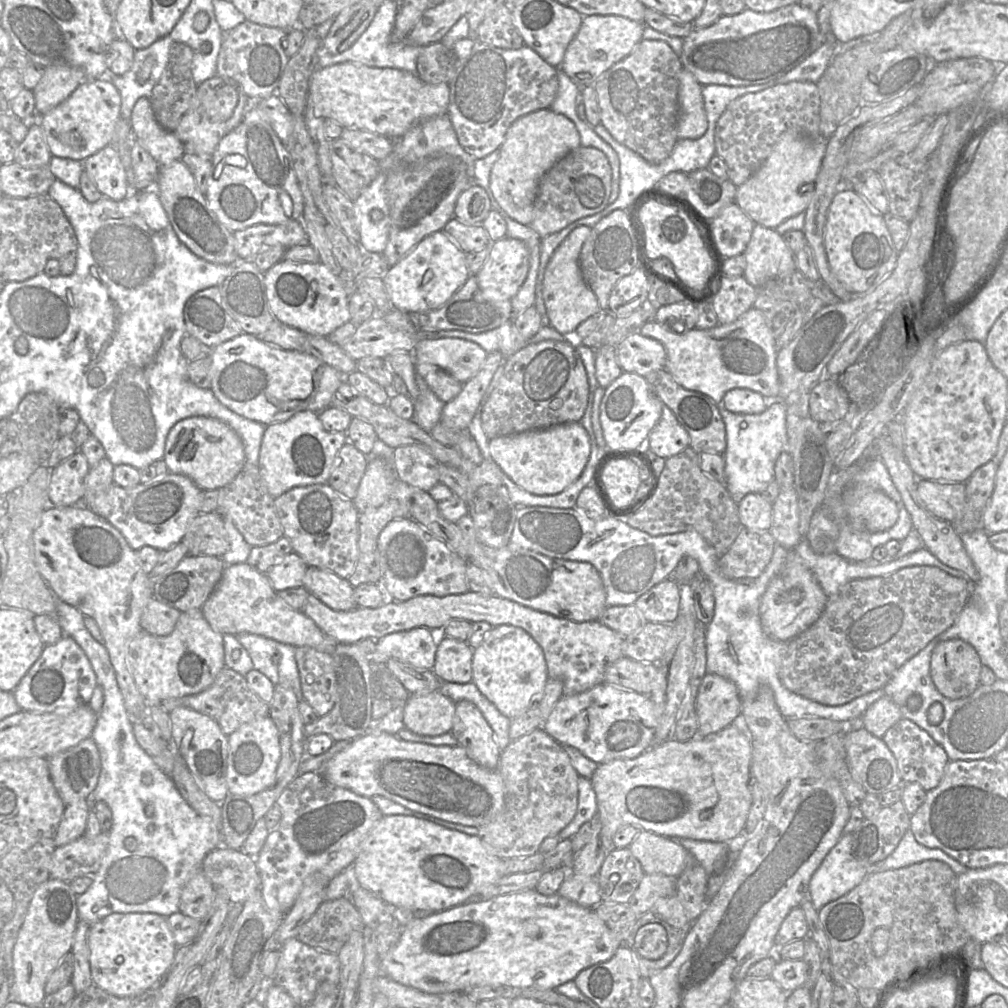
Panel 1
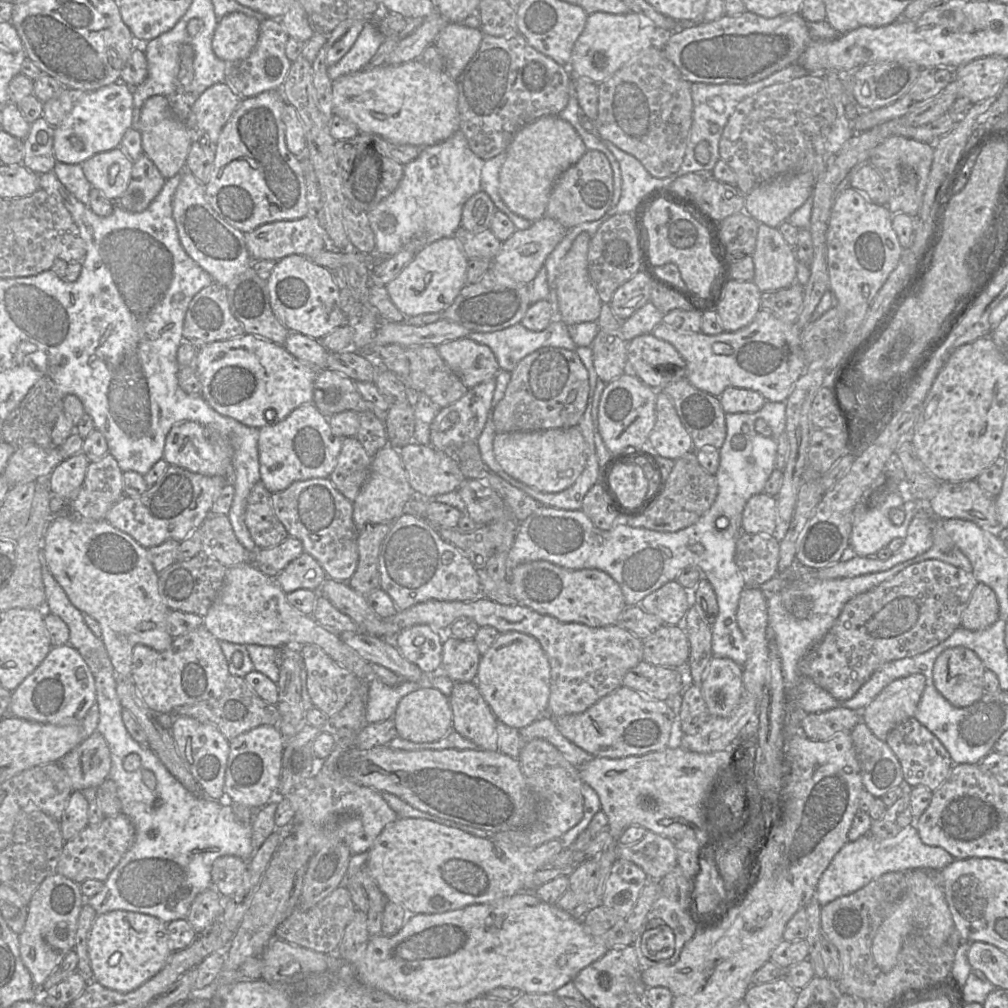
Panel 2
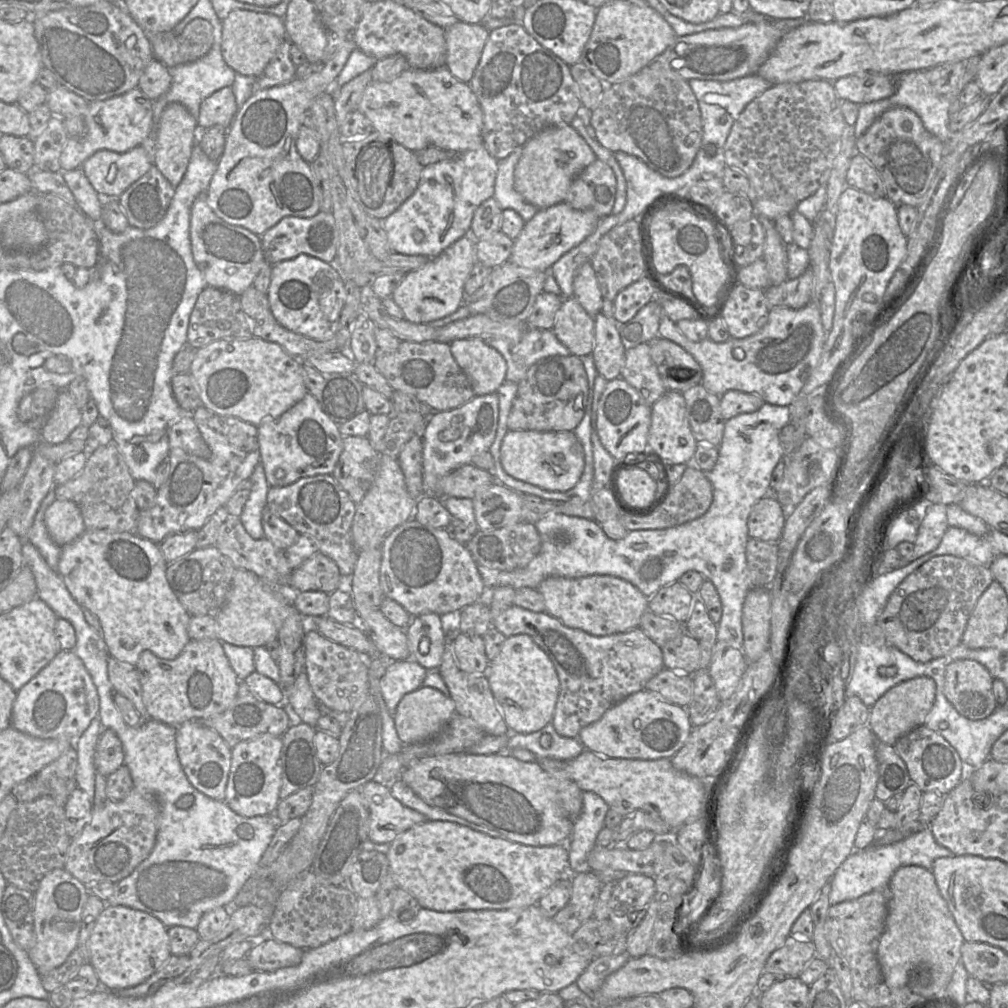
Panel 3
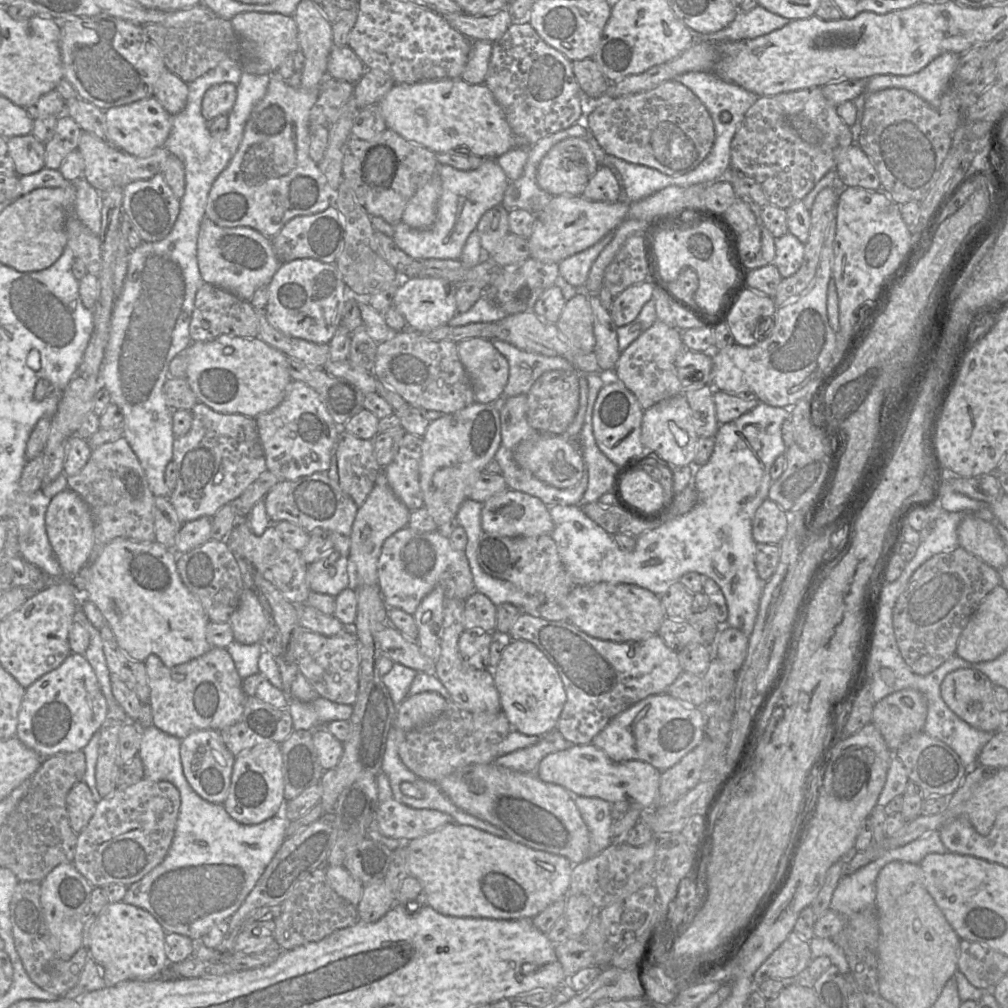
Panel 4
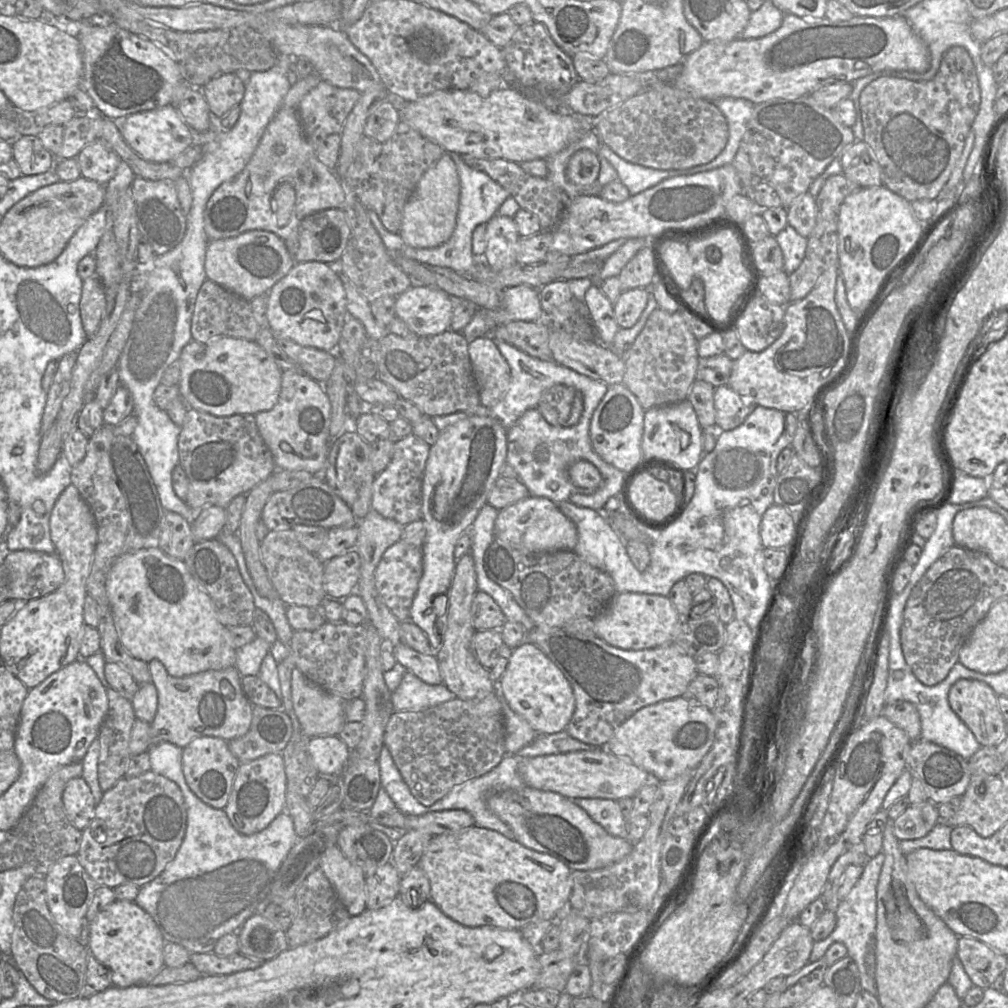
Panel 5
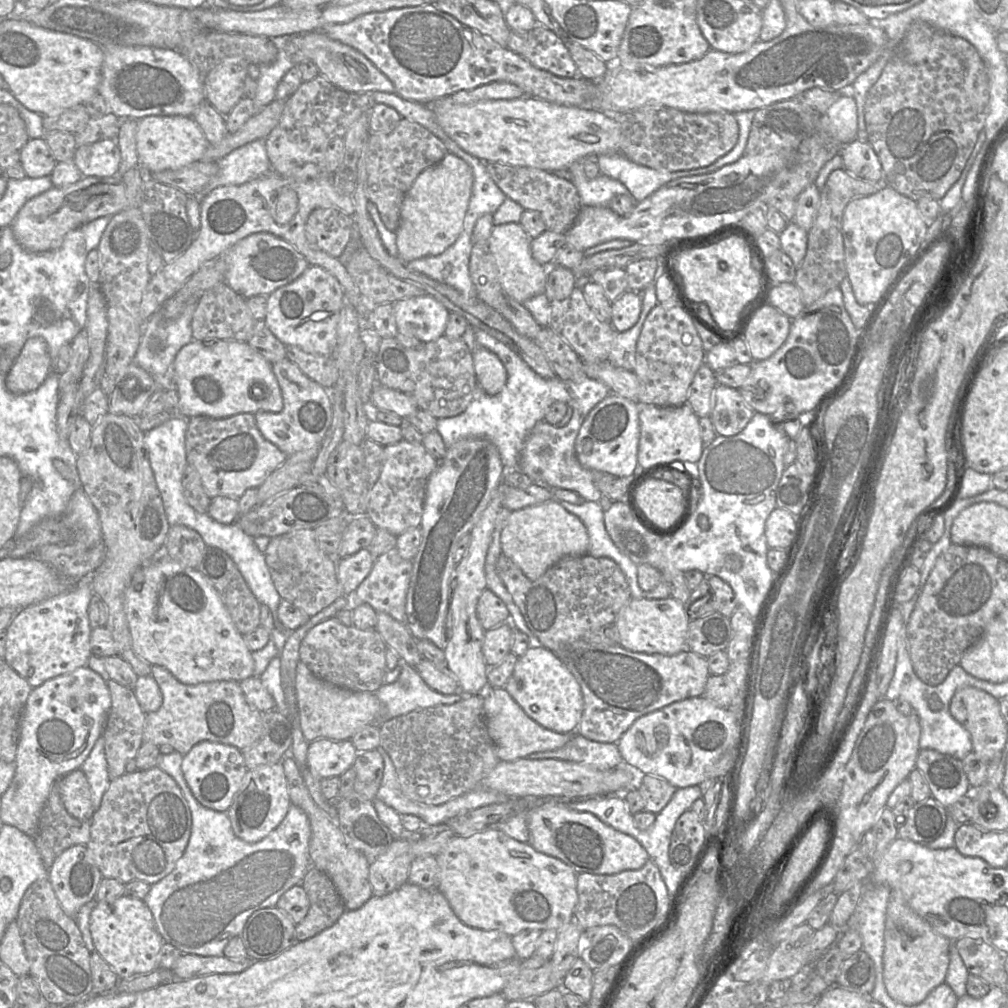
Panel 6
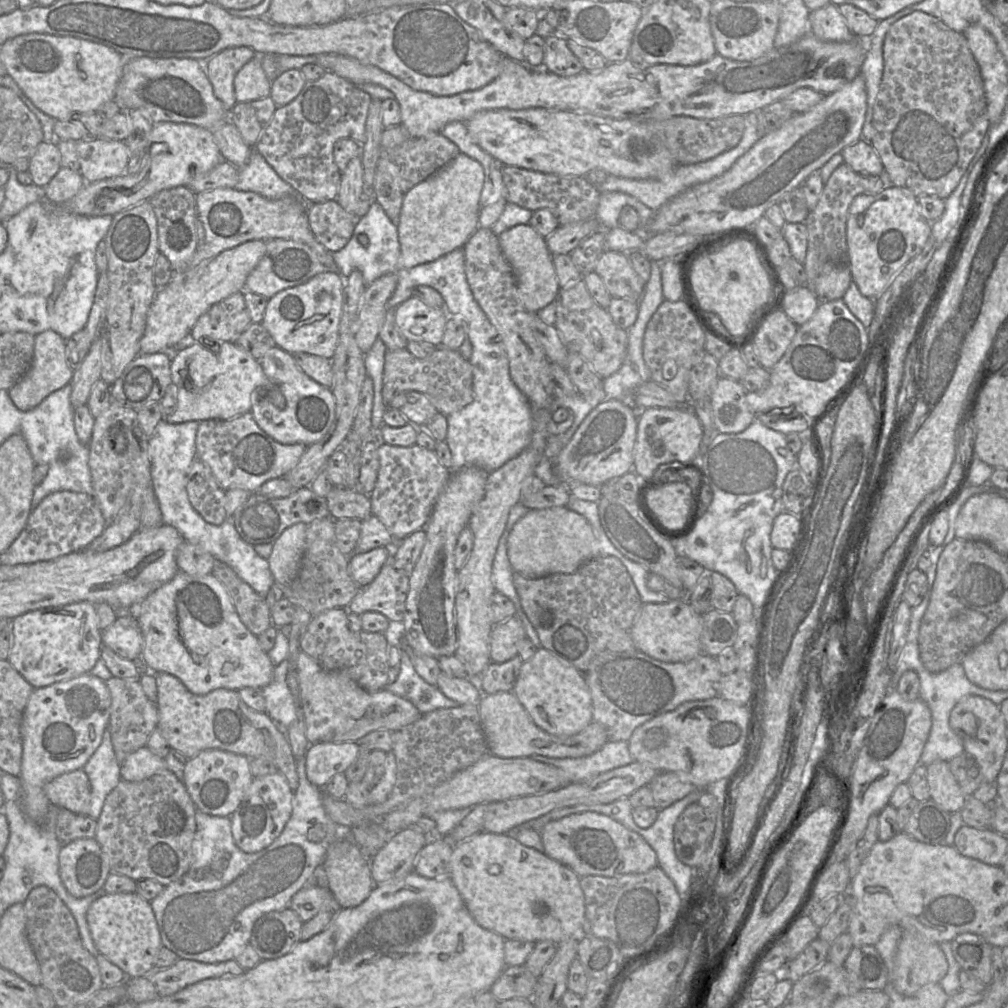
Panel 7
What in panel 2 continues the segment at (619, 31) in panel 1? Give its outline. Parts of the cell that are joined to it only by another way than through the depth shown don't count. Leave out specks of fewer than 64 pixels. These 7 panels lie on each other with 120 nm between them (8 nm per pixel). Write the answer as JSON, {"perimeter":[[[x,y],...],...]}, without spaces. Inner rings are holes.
{"perimeter":[[[602,11],[589,14],[584,30],[573,46],[569,71],[574,79],[582,77],[598,84],[635,56],[654,46],[654,41],[658,39],[658,29],[661,28],[633,11],[625,14]]]}

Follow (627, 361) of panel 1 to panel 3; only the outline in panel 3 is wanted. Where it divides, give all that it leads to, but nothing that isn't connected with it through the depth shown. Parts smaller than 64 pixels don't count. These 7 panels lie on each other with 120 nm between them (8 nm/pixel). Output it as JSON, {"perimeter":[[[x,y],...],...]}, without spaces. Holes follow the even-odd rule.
{"perimeter":[[[660,336],[647,343],[650,343],[651,358],[667,391],[683,393],[701,384],[701,366],[684,348]]]}

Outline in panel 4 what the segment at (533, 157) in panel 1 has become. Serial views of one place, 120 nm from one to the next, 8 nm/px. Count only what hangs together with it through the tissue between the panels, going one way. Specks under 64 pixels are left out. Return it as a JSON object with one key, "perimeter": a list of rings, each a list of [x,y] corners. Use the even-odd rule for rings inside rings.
{"perimeter":[[[570,137],[558,142],[546,153],[538,166],[536,181],[543,191],[552,196],[581,195],[598,167],[587,138]]]}

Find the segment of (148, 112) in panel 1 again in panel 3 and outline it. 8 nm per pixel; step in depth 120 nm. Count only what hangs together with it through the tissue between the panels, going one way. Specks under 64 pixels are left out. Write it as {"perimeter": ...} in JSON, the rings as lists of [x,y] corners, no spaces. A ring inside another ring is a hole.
{"perimeter":[[[180,103],[168,104],[161,114],[152,160],[174,189],[179,185],[186,172],[192,147],[197,141],[200,131],[196,119]]]}

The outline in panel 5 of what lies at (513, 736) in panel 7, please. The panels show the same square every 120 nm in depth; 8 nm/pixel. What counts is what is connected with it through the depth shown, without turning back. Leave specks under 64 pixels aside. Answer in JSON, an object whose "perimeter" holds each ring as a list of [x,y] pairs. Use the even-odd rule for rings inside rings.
{"perimeter":[[[501,700],[501,705],[505,727],[506,755],[515,755],[523,747],[529,745],[538,734],[524,717],[510,708],[506,701]]]}

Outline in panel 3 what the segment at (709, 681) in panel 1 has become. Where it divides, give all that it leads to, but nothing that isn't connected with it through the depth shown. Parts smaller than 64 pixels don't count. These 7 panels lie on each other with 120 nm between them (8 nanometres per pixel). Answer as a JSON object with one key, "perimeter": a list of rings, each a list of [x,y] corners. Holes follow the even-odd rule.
{"perimeter":[[[725,641],[716,642],[708,673],[722,703],[737,690],[748,664],[742,649],[733,647]]]}

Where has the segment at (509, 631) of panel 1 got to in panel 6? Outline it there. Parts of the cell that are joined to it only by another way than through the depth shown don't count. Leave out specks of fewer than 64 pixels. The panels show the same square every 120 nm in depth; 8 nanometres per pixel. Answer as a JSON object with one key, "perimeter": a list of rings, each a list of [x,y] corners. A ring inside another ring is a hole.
{"perimeter":[[[545,647],[529,648],[518,658],[504,689],[541,726],[558,733],[575,733],[584,710],[582,690],[554,652]]]}

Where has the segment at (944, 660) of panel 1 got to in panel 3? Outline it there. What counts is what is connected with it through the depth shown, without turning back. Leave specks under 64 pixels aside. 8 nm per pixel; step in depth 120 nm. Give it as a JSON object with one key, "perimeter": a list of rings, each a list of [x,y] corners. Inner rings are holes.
{"perimeter":[[[955,660],[945,668],[943,693],[955,710],[970,720],[982,720],[991,715],[998,707],[992,692],[993,677],[977,661]]]}

